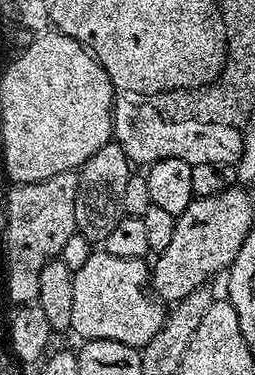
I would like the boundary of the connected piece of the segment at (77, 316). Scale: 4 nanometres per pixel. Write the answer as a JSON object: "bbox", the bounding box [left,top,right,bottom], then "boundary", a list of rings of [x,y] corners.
{"bbox":[71,249,166,349],"boundary":[[[96,249],[82,269],[72,272],[72,280],[71,330],[77,331],[81,340],[122,341],[142,349],[162,329],[166,307],[150,290],[150,267],[144,259],[114,257],[106,250]]]}

